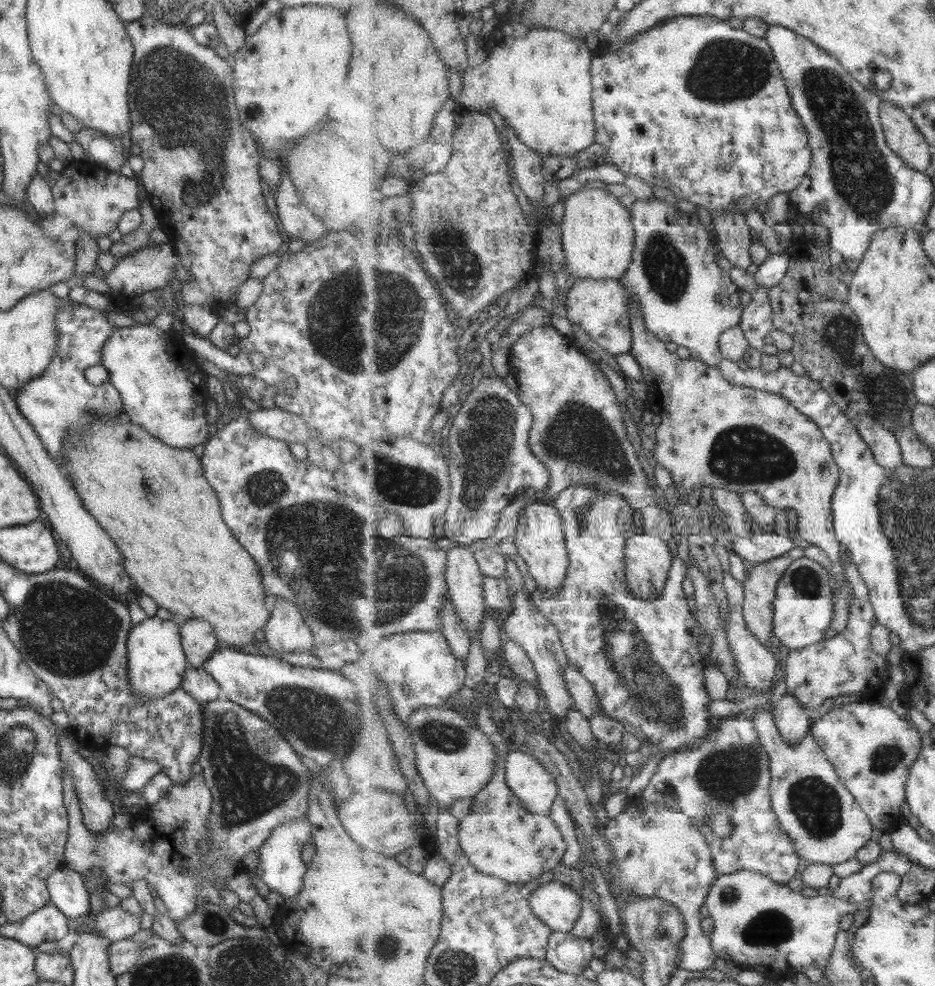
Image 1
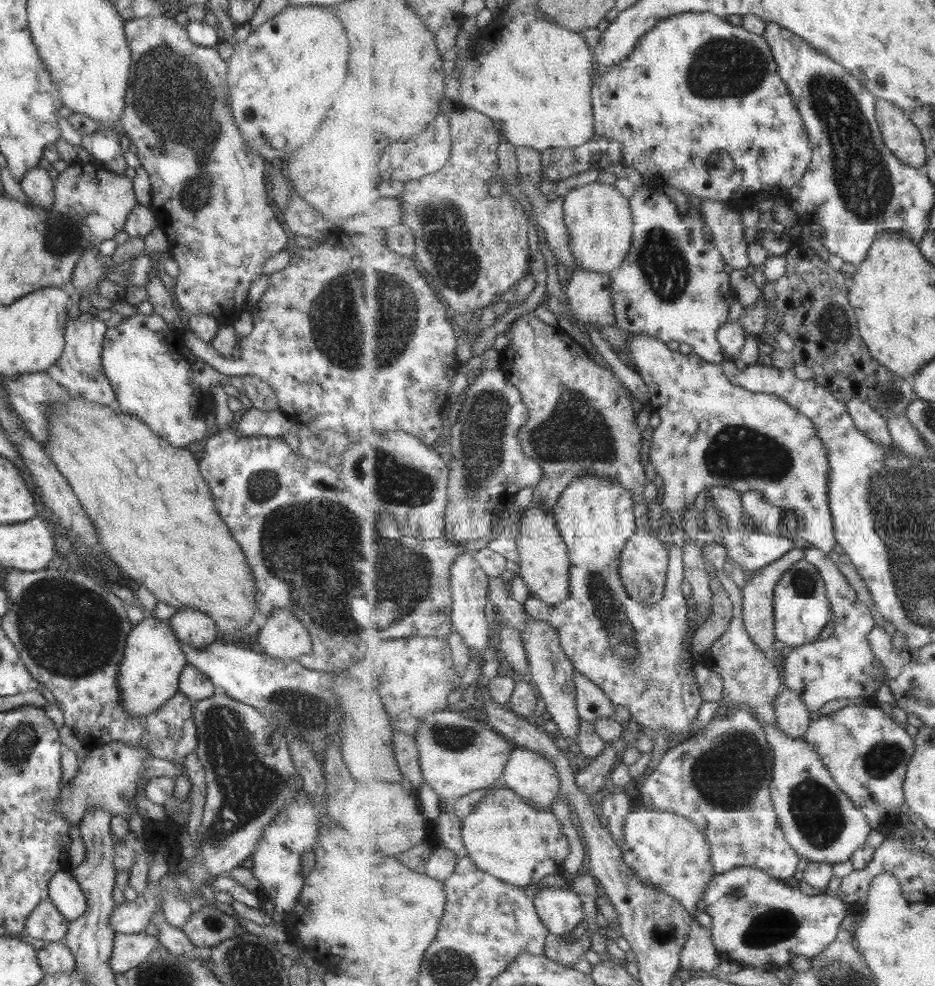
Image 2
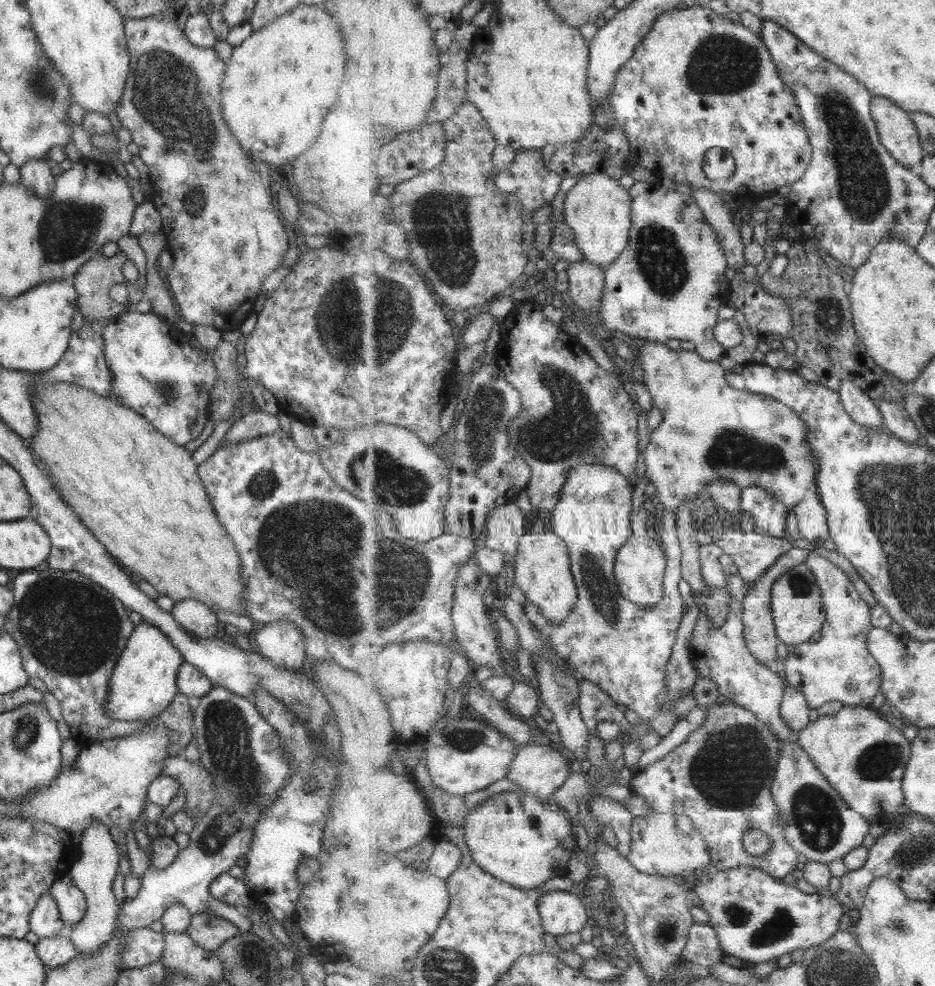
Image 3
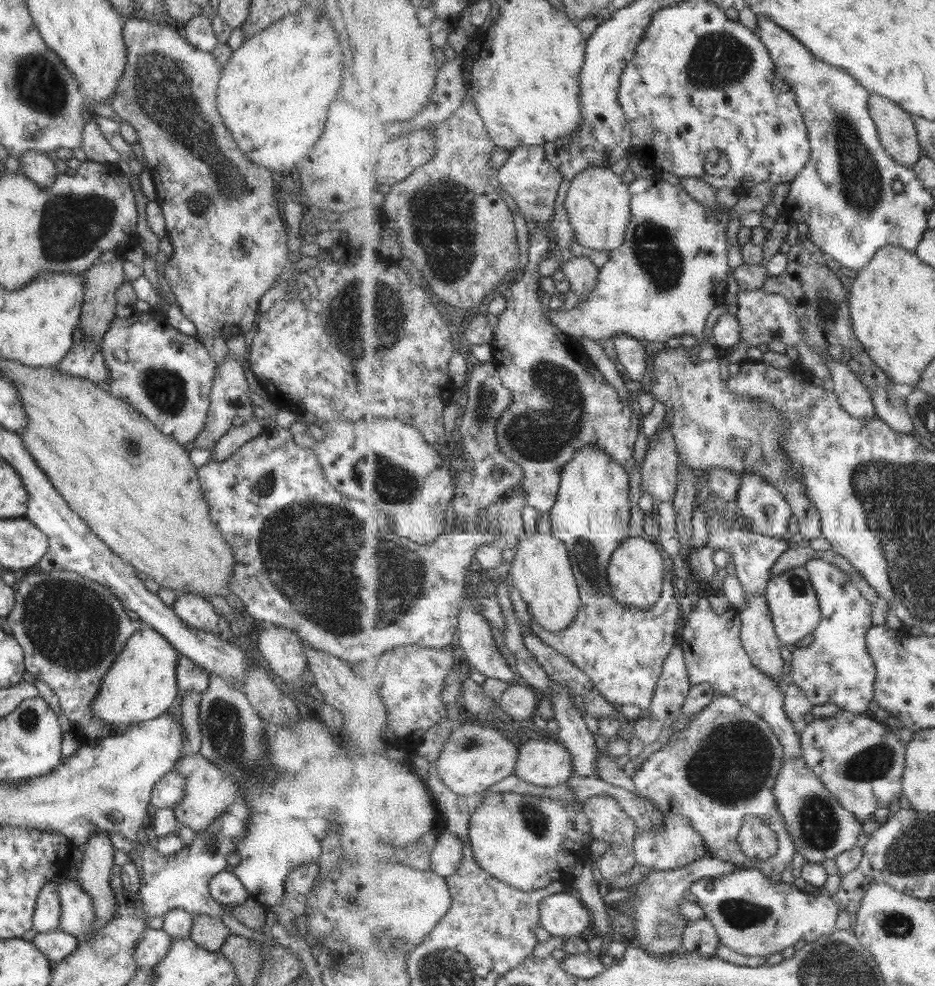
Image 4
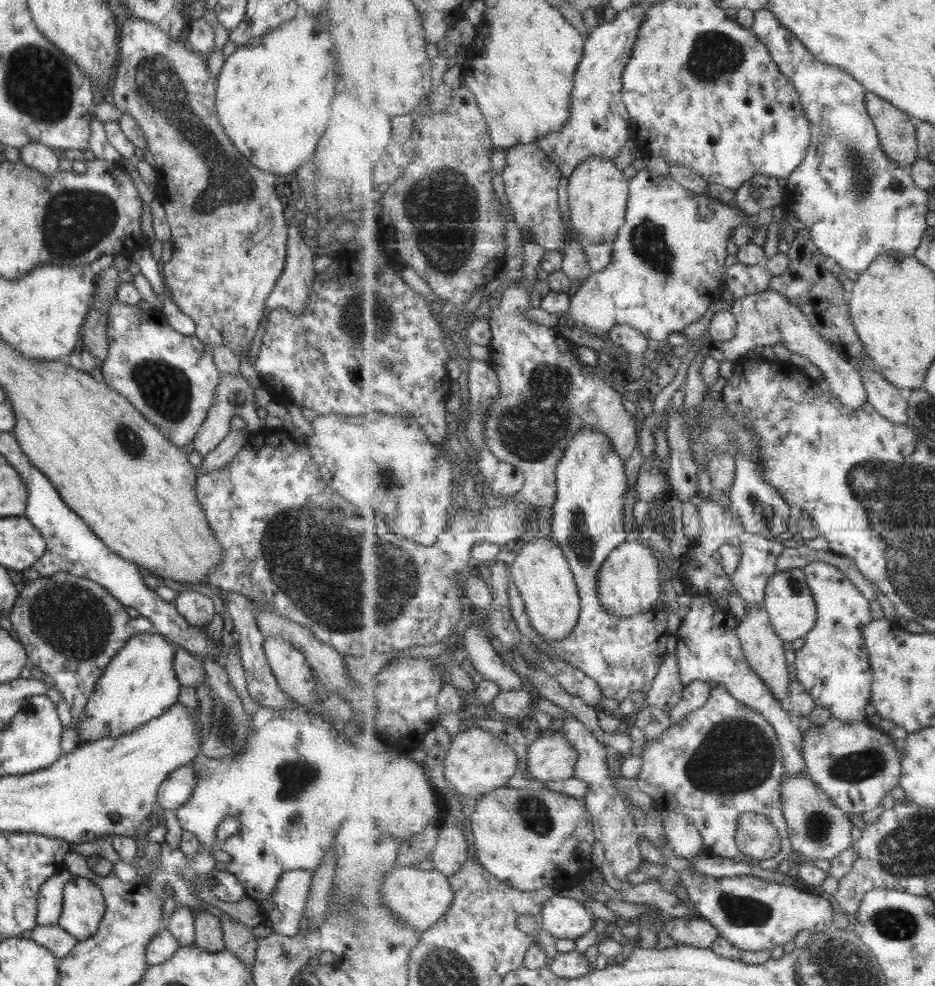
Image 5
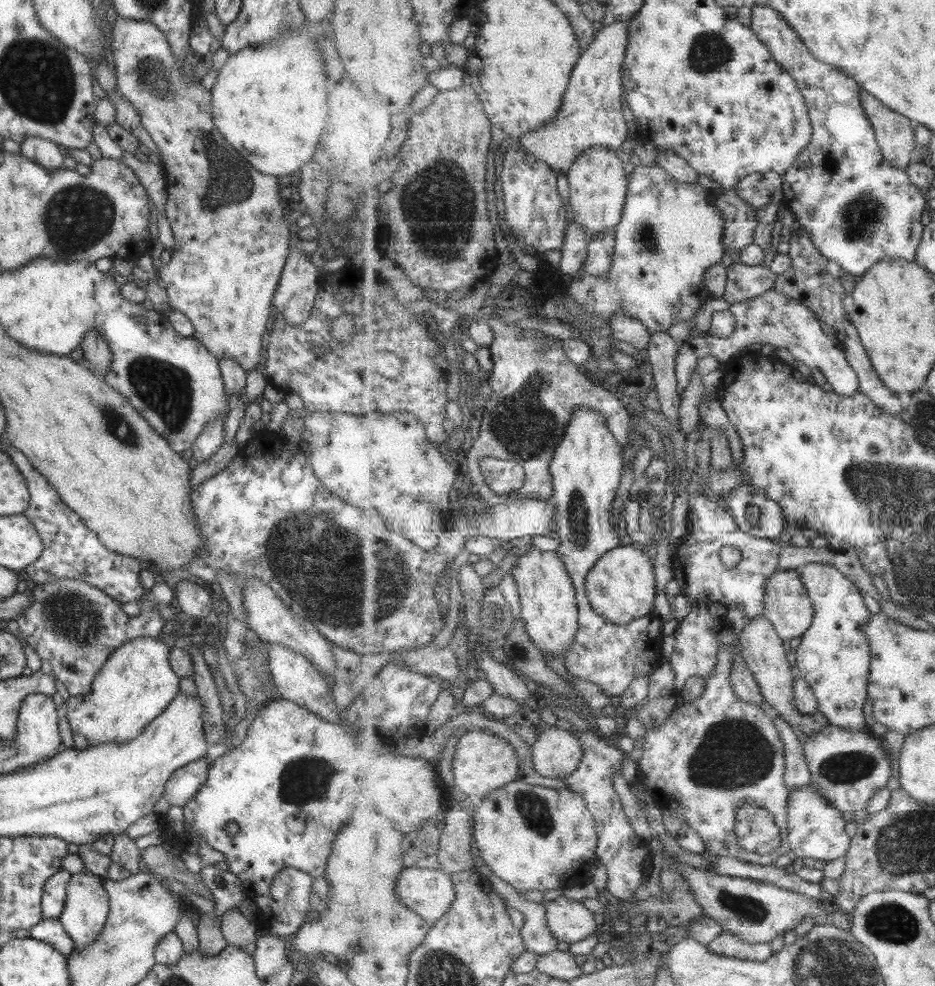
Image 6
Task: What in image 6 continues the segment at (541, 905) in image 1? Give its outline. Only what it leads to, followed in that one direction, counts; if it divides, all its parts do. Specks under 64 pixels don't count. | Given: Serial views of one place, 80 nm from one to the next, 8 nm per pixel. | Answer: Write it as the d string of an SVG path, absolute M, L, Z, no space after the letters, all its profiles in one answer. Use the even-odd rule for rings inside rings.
M564 895L546 901L547 924L555 939L570 945L587 941L602 926L599 914L583 906L581 901L571 900Z

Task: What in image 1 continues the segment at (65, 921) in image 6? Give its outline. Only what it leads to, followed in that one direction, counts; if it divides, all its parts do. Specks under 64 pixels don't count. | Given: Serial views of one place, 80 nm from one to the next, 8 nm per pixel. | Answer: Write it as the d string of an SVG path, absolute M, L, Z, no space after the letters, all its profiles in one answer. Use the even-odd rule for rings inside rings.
M65 866L54 870L46 880L49 902L69 921L87 916L89 895L81 875Z

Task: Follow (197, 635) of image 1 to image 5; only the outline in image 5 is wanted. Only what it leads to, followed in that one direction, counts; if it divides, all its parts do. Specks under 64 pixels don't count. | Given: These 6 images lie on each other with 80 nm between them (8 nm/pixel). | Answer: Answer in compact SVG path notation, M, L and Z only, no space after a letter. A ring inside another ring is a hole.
M185 589L176 595L172 604L191 626L208 624L216 613L212 599L197 591Z

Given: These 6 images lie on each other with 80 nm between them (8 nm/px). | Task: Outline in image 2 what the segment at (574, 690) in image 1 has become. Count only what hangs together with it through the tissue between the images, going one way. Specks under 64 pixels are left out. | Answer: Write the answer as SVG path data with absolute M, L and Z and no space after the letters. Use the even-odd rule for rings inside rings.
M579 671L574 674L579 719L591 724L602 717L614 717L615 708L602 688Z

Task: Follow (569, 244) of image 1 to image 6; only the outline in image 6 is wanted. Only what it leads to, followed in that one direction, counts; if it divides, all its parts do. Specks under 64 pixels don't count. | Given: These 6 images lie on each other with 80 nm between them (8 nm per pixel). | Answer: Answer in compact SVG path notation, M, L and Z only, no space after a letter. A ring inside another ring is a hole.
M604 146L584 150L568 172L571 219L581 223L591 239L615 229L622 221L630 179L617 151Z

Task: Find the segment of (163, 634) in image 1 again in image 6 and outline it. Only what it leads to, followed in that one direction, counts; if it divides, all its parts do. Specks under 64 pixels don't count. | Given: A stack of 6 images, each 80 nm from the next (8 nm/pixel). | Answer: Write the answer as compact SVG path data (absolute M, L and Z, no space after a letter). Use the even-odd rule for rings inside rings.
M139 637L124 642L119 648L108 654L107 660L93 675L90 690L84 695L71 695L64 704L68 725L72 734L72 746L75 750L99 746L106 742L124 744L142 733L142 730L167 706L179 692L179 677L171 670L168 661L168 648L157 637Z

